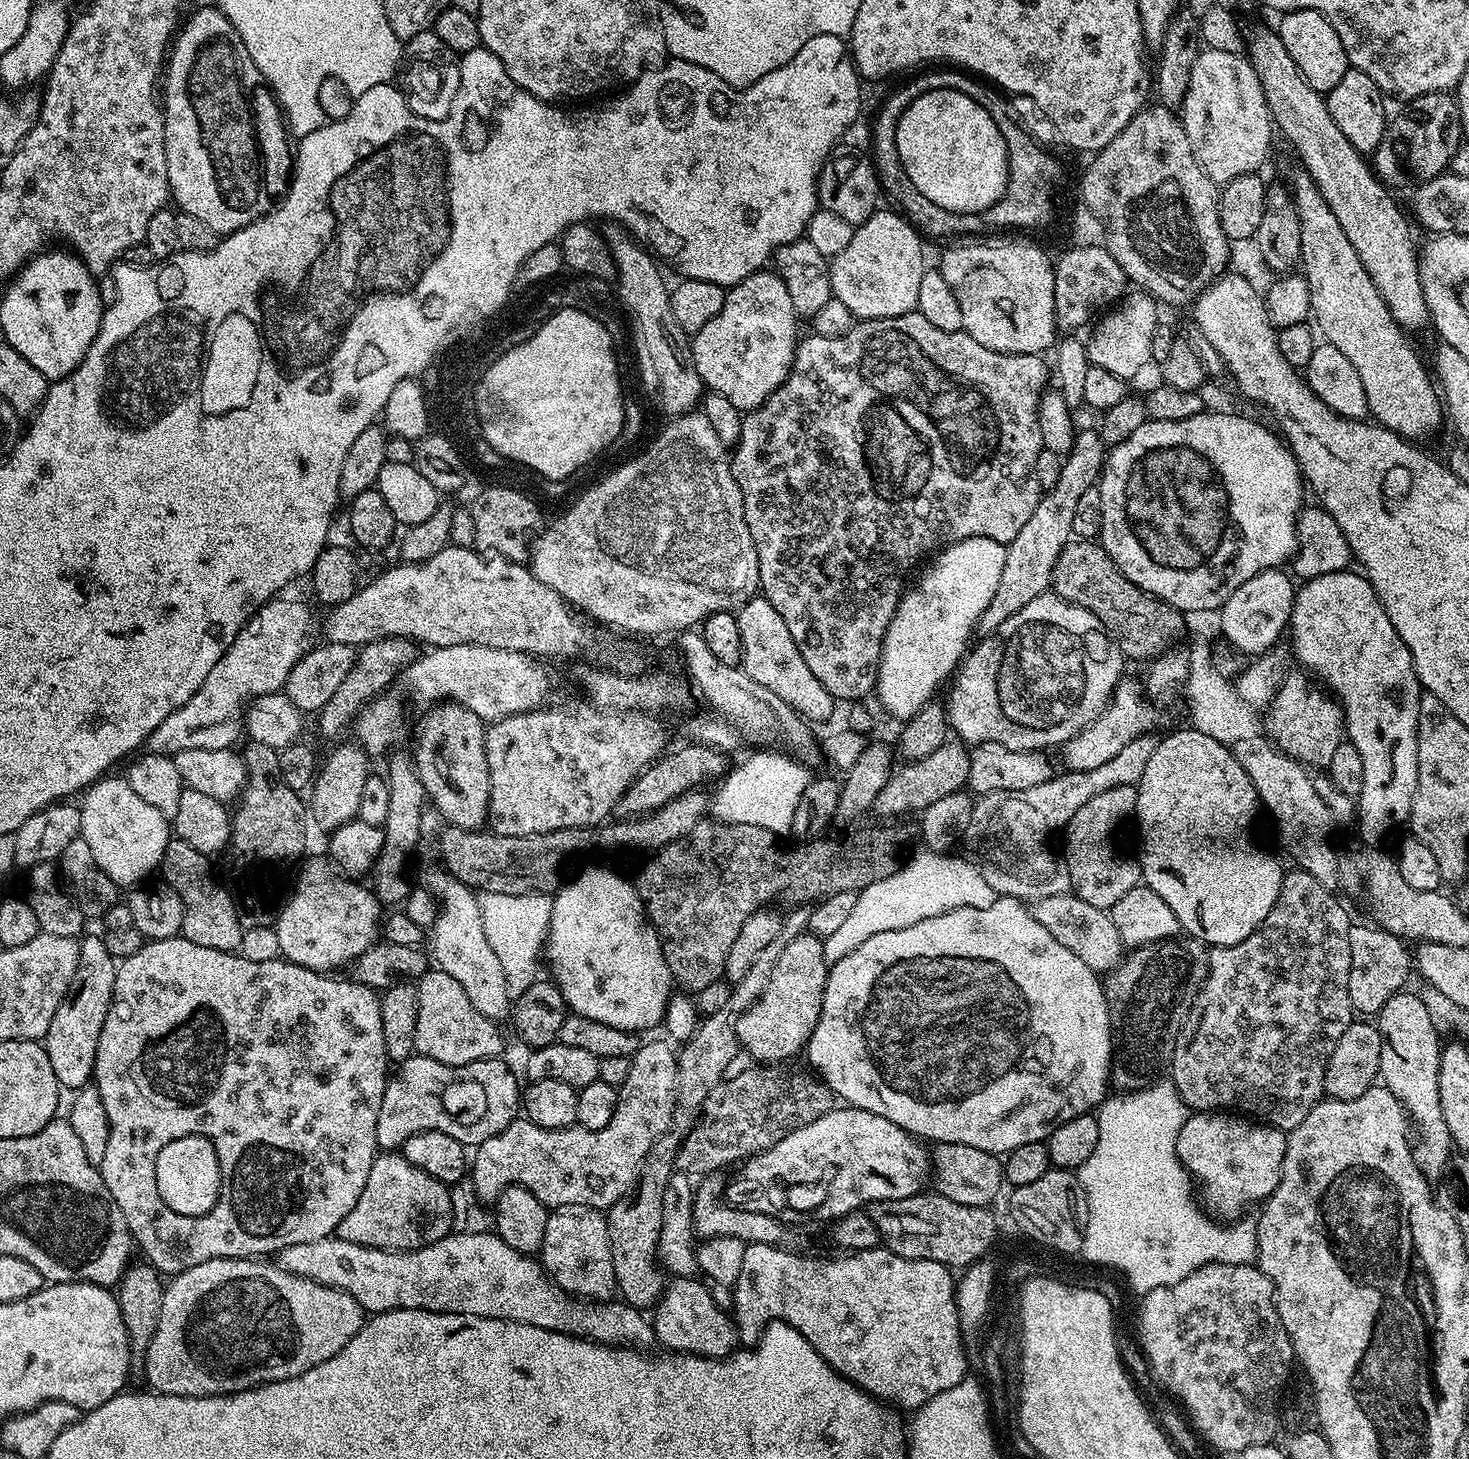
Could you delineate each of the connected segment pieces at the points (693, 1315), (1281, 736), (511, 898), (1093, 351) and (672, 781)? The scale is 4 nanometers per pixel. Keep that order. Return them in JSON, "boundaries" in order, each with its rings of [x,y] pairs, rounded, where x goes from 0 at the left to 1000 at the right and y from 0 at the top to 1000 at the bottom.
{"boundaries":[[[[455,877],[453,879],[452,886],[447,892],[445,902],[442,902],[443,912],[455,923],[453,925],[458,927],[493,931],[502,923],[502,910],[499,903],[486,892],[485,883],[477,877]]],[[[882,461],[878,461],[877,463],[876,461],[869,471],[866,482],[862,483],[860,489],[860,501],[863,507],[867,509],[871,515],[883,521],[884,524],[893,528],[903,528],[905,525],[908,514],[911,514],[912,508],[916,504],[915,487],[906,476],[901,474],[890,475],[890,470],[885,469],[886,461]]],[[[328,611],[325,614],[328,625],[328,635],[339,659],[344,667],[344,676],[346,683],[355,683],[366,671],[365,666],[365,649],[368,649],[373,630],[376,626],[376,618],[372,613],[367,611],[361,613],[336,613]]],[[[781,201],[766,202],[745,225],[743,232],[740,234],[741,249],[744,252],[754,254],[767,260],[771,258],[781,249],[784,249],[784,232],[788,221],[788,208]]],[[[470,509],[461,515],[455,515],[449,519],[447,523],[443,524],[423,544],[419,550],[419,559],[422,561],[436,561],[439,558],[446,557],[451,551],[461,548],[464,544],[470,541],[476,541],[477,537],[482,537],[484,535],[489,535],[496,528],[497,524],[492,515],[485,512],[483,510]]]]}

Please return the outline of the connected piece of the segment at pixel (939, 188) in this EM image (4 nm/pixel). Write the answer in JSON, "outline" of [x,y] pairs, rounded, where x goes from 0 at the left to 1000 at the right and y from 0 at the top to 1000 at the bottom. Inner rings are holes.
{"outline":[[[646,60],[628,64],[613,79],[610,87],[610,99],[619,125],[622,125],[622,127],[628,130],[633,138],[639,138],[639,141],[644,141],[644,144],[671,145],[675,140],[679,140],[683,135],[686,129],[686,103],[682,89],[679,89],[677,81],[667,72],[665,66]]]}

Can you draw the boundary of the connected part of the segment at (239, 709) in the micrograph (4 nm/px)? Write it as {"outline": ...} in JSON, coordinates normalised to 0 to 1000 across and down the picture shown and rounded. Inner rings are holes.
{"outline":[[[186,410],[182,413],[179,414],[178,417],[174,418],[174,422],[163,431],[161,435],[159,441],[155,443],[155,448],[153,448],[149,454],[146,456],[146,459],[143,459],[143,462],[140,465],[140,467],[138,467],[138,470],[129,478],[129,481],[127,481],[124,484],[121,484],[121,487],[118,487],[116,489],[116,492],[113,492],[113,495],[110,495],[110,498],[108,498],[108,500],[105,500],[101,504],[99,513],[104,518],[116,518],[119,520],[124,514],[151,514],[152,513],[158,513],[160,507],[163,506],[163,501],[167,499],[167,485],[165,485],[166,480],[171,480],[172,478],[176,478],[180,476],[188,476],[193,472],[195,465],[197,462],[197,459],[200,459],[200,456],[205,451],[207,450],[210,441],[210,430],[212,428],[212,419],[204,411],[191,411],[193,410]]]}

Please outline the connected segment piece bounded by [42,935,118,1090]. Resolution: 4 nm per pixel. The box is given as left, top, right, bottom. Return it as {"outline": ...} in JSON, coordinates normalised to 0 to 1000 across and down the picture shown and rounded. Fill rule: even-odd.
{"outline":[[[58,641],[54,644],[53,665],[39,690],[37,698],[34,698],[34,706],[29,714],[34,731],[37,731],[37,739],[39,739],[42,746],[54,747],[63,740],[65,734],[65,720],[69,703],[72,700],[74,690],[76,686],[78,670],[80,663],[76,659],[74,650],[65,642]]]}

